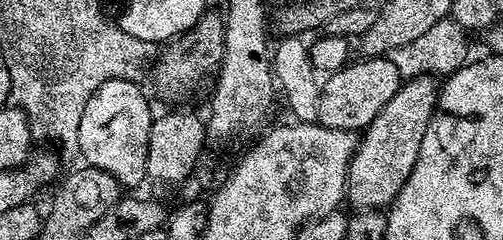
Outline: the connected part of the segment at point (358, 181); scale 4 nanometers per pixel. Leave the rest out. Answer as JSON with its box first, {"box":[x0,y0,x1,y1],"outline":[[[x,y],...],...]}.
{"box":[345,76,439,210],"outline":[[[433,76],[403,80],[396,95],[384,103],[380,115],[376,115],[359,136],[346,176],[345,200],[351,201],[355,210],[385,210],[396,199],[400,187],[412,173],[412,167],[416,167],[424,131],[428,131],[428,123],[434,118],[439,88],[439,82]]]}

